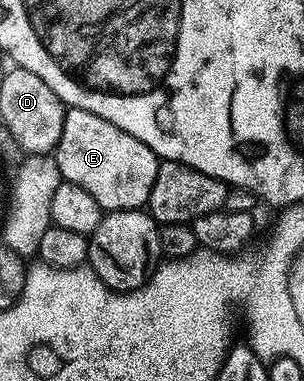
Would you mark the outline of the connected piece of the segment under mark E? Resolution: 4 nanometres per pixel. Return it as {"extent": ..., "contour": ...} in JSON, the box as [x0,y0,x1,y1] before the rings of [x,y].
{"extent":[55,108,159,212],"contour":[[[72,108],[65,111],[63,136],[57,141],[55,157],[62,179],[91,192],[105,212],[142,209],[148,203],[159,165],[156,152],[123,128],[115,128],[103,116]]]}

